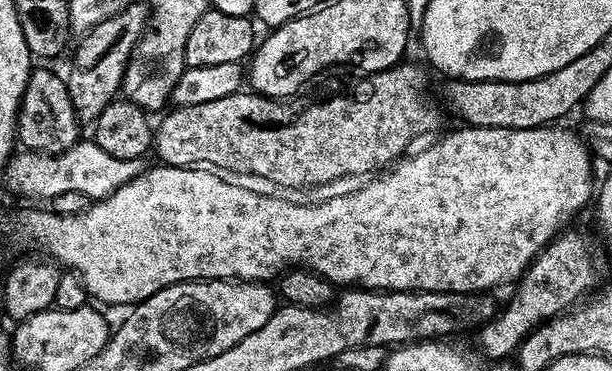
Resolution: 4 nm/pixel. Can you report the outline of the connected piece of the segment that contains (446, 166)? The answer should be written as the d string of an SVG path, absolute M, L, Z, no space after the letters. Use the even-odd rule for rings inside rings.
M556 123L554 125L542 125L541 127L533 127L532 129L476 129L474 127L458 127L452 131L448 137L440 139L436 145L431 145L428 149L420 151L416 157L412 155L404 156L402 159L394 162L386 171L380 172L378 175L372 176L368 185L363 185L360 189L355 189L352 193L347 193L344 197L331 197L328 201L323 201L320 205L290 205L287 201L282 201L279 197L270 197L267 193L254 193L251 189L242 189L239 185L230 185L226 181L226 176L220 175L218 172L212 171L207 167L188 167L185 165L164 165L162 163L155 163L155 166L144 168L142 173L139 173L129 183L125 183L125 187L119 187L117 191L113 191L113 195L96 200L83 213L77 215L57 215L51 212L50 208L43 207L43 209L31 209L23 217L23 237L27 241L32 241L39 249L44 249L60 266L66 267L70 272L75 273L85 283L88 294L92 298L95 297L99 301L104 301L107 305L127 305L126 307L134 307L139 302L149 299L149 295L153 295L157 291L161 291L165 287L169 287L173 283L181 283L182 281L261 281L264 283L271 283L276 280L284 271L292 267L302 267L310 269L312 273L319 274L324 277L326 281L330 281L336 287L358 287L361 289L377 289L380 291L409 291L416 289L417 291L437 291L438 293L473 293L478 294L480 291L491 291L487 289L495 289L498 285L510 286L512 283L518 282L526 273L527 268L530 267L531 262L539 256L540 251L549 244L554 237L558 237L560 233L568 228L567 225L583 208L588 208L589 202L593 197L593 181L591 185L591 161L593 162L592 154L589 152L586 143L583 142L582 136L578 132L575 133L571 129L562 129L562 124Z

